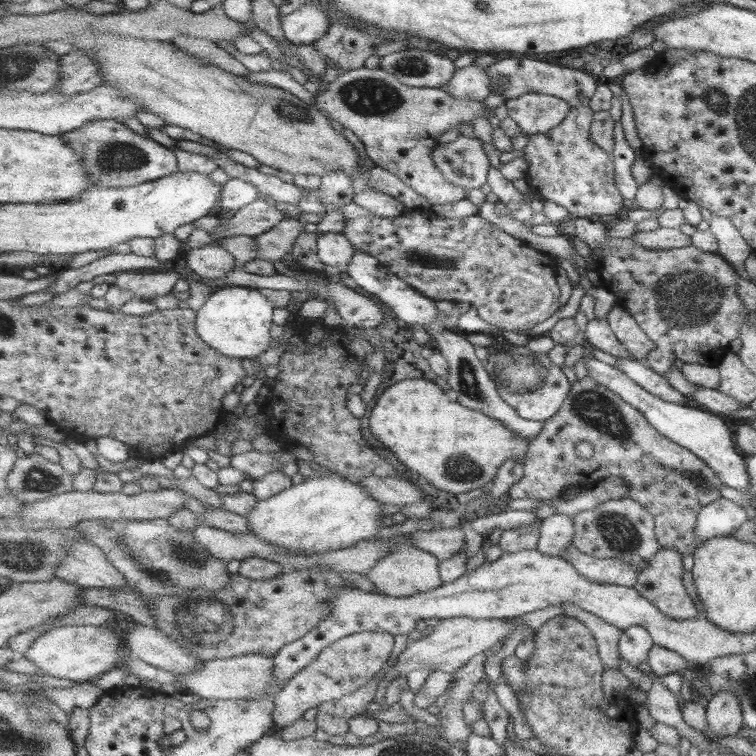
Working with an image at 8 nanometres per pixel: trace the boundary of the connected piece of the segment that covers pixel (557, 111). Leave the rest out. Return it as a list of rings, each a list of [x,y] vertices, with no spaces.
[[[527,93],[505,100],[508,116],[518,123],[523,133],[535,135],[558,127],[571,106],[562,98],[547,93]]]

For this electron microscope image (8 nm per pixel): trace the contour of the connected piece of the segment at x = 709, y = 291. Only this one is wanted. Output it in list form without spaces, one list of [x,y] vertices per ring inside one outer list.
[[[575,218],[577,237],[599,256],[595,269],[600,286],[606,287],[616,296],[617,304],[634,318],[655,345],[644,361],[647,368],[664,377],[672,369],[672,365],[719,366],[729,351],[729,345],[738,339],[744,313],[748,312],[740,297],[736,296],[739,274],[733,266],[717,253],[702,252],[692,245],[684,248],[650,249],[642,247],[632,237],[609,240],[608,225],[604,220],[596,218]]]

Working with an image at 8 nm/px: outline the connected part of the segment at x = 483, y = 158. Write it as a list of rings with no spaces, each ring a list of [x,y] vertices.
[[[461,135],[451,143],[440,143],[433,152],[437,167],[455,185],[480,189],[489,184],[492,162],[478,137]]]

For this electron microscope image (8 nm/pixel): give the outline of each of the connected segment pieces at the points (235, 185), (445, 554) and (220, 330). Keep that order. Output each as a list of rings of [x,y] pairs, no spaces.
[[[230,178],[224,188],[219,212],[226,215],[238,212],[263,196],[255,184],[241,178]]]
[[[460,527],[431,531],[420,530],[410,536],[415,540],[414,545],[435,553],[445,563],[466,548],[466,531]]]
[[[232,285],[223,287],[199,311],[199,332],[204,341],[225,356],[257,359],[271,348],[276,309],[268,296],[260,294],[260,289]]]

